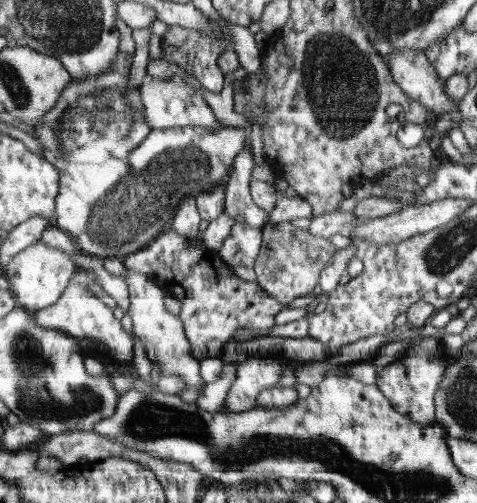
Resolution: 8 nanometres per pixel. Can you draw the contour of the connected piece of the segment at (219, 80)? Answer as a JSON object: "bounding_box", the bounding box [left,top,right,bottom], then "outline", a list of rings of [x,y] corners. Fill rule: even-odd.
{"bounding_box":[162,25,230,94],"outline":[[[169,25],[166,38],[162,40],[162,57],[196,77],[205,89],[215,94],[221,94],[225,86],[225,76],[222,74],[222,70],[218,68],[216,61],[220,55],[228,50],[228,45],[230,45],[228,40],[216,40],[216,38],[212,40],[210,36],[206,38],[206,36],[198,34],[196,30],[186,30],[180,26]]]}

